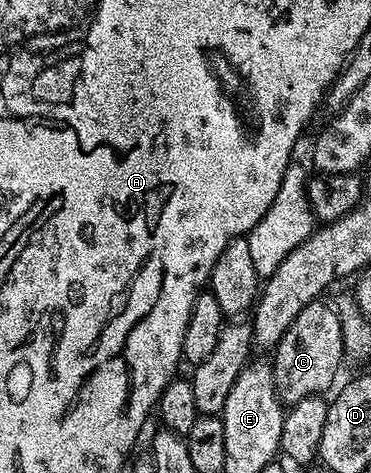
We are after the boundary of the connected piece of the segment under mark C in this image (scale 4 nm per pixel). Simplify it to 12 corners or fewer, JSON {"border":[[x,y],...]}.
{"border":[[326,300],[292,320],[272,354],[283,403],[325,395],[345,353]]}

